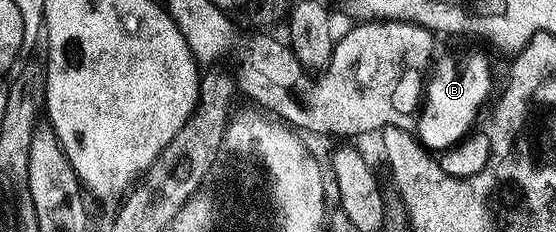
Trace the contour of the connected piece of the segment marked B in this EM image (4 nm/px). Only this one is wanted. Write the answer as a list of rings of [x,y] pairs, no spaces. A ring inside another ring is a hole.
[[[470,51],[458,57],[446,55],[435,60],[425,84],[421,109],[414,131],[421,146],[432,153],[442,153],[471,132],[482,105],[492,89],[492,71],[487,57]]]

